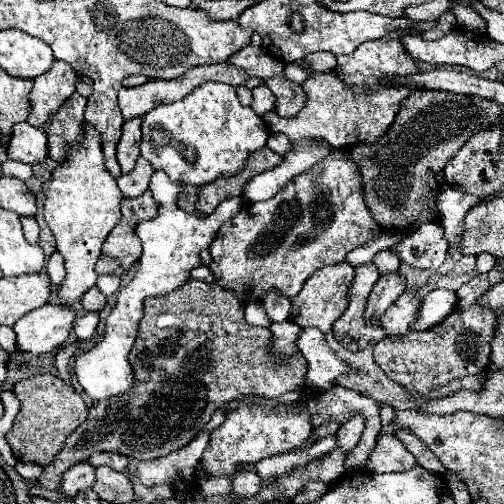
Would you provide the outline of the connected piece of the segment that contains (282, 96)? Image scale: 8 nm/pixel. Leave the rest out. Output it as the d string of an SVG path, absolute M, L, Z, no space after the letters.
M273 76L265 82L265 86L275 94L275 112L281 118L293 118L305 106L305 92L299 84L287 80L287 76Z

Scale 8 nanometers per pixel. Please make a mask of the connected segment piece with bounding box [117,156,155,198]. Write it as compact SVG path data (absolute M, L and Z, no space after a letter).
M139 156L135 168L133 168L129 174L123 174L123 176L117 178L119 190L121 190L125 196L131 196L131 198L143 194L143 192L149 188L149 180L151 180L153 172L155 172L153 166L151 166L143 156Z

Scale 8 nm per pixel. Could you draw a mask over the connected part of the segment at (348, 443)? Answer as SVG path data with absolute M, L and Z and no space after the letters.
M357 414L351 420L347 420L345 424L341 424L341 428L337 432L337 446L339 446L339 450L343 450L343 452L353 450L359 444L363 428L365 428L365 418L361 414Z

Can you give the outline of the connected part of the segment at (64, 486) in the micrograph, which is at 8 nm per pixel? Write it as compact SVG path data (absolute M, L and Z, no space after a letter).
M79 462L65 472L59 492L67 498L73 498L79 490L91 488L93 482L95 482L95 468L87 462Z

